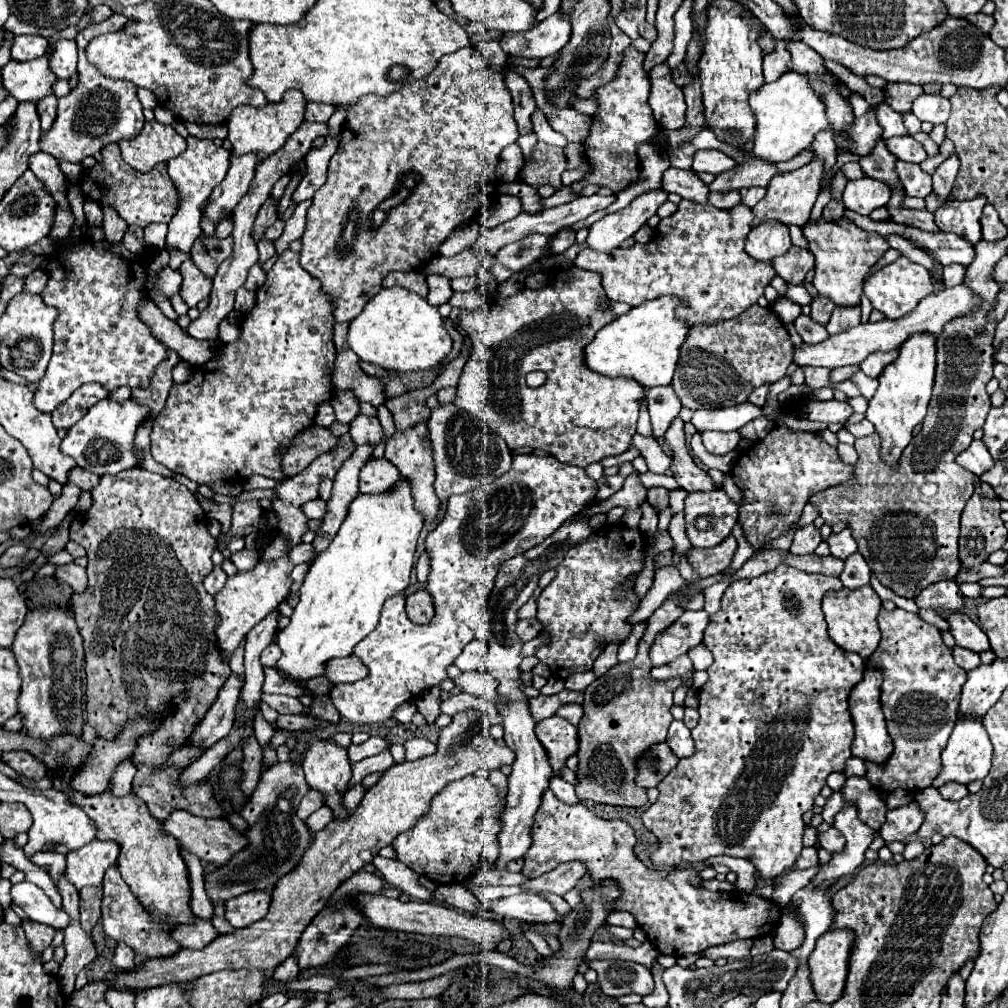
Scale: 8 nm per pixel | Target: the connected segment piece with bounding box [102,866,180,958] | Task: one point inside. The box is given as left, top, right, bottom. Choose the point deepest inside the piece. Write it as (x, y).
(124, 919)

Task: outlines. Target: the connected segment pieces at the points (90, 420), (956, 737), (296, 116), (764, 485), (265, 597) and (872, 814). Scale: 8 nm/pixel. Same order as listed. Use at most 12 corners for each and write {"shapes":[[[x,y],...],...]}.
{"shapes":[[[100,400],[62,440],[98,476],[134,468],[148,408]],[[958,718],[942,752],[938,788],[970,784],[990,770],[982,718]],[[288,90],[228,120],[230,156],[278,152],[304,122],[306,100]],[[786,426],[742,452],[730,472],[740,522],[762,550],[812,494],[854,464]],[[284,556],[238,572],[214,596],[228,664],[246,634],[288,594]],[[846,778],[840,792],[864,824],[878,830],[886,804],[866,778]]]}

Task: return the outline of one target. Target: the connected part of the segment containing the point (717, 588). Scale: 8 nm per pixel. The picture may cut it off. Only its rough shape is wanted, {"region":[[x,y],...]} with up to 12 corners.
{"region":[[714,584],[704,590],[704,610],[710,616],[720,610],[720,598],[730,586]]}

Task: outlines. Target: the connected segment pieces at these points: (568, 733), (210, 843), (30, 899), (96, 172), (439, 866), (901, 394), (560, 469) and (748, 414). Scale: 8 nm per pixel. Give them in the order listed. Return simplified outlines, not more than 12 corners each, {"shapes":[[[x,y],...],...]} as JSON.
{"shapes":[[[560,716],[536,724],[554,774],[578,750],[576,726]],[[174,810],[162,832],[216,866],[248,844],[222,818]],[[32,882],[12,884],[10,896],[26,916],[54,928],[68,926],[56,908]],[[118,144],[84,172],[82,194],[128,226],[168,224],[176,188],[158,164],[136,172]],[[466,776],[398,834],[398,860],[462,884],[498,838],[506,796]],[[908,336],[866,418],[896,464],[926,416],[936,338]],[[516,454],[448,500],[426,538],[434,618],[404,596],[334,684],[342,720],[376,724],[446,680],[498,566],[596,496],[584,468]],[[752,402],[696,410],[698,432],[732,432],[760,416]]]}

